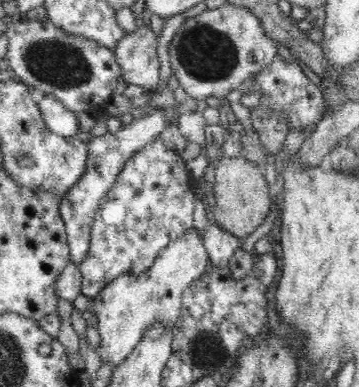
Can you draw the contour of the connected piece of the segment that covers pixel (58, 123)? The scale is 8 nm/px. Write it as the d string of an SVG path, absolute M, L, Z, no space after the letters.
M45 94L38 106L51 132L61 137L73 137L79 133L79 122L75 113L66 108L62 101Z

